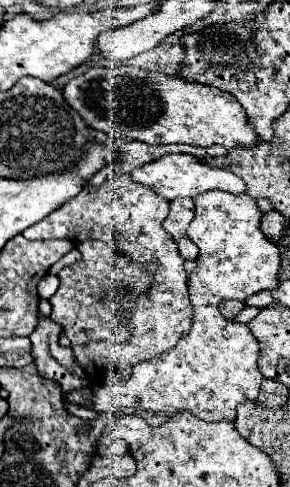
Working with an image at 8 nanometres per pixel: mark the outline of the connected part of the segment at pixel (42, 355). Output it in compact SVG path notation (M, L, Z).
M37 314L37 328L31 332L29 340L33 344L33 362L39 368L39 374L51 378L61 384L63 394L69 390L87 386L85 374L73 366L71 348L63 348L57 344L63 326L55 322L51 316Z

